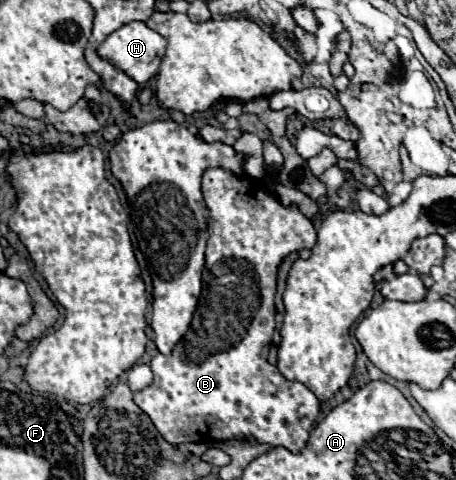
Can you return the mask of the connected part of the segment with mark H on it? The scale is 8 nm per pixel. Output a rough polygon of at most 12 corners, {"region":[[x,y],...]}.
{"region":[[144,22],[112,32],[96,54],[146,84],[166,40]]}

